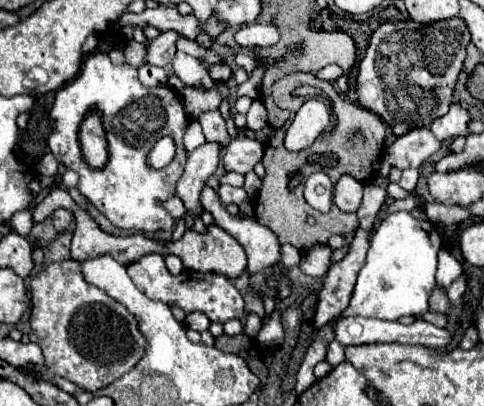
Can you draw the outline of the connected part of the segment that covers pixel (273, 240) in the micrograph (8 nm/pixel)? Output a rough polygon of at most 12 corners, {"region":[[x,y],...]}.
{"region":[[211,187],[201,203],[243,245],[249,275],[281,261],[281,243],[253,217],[229,215]]}

